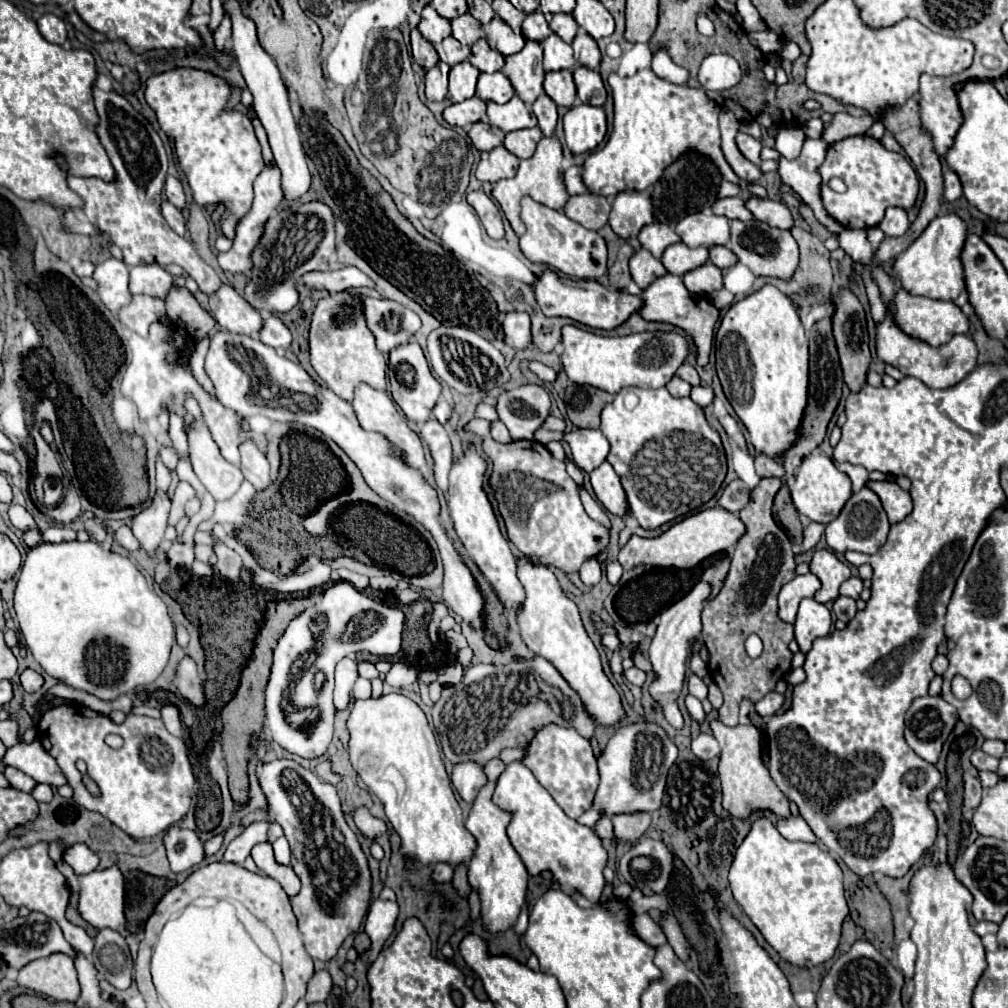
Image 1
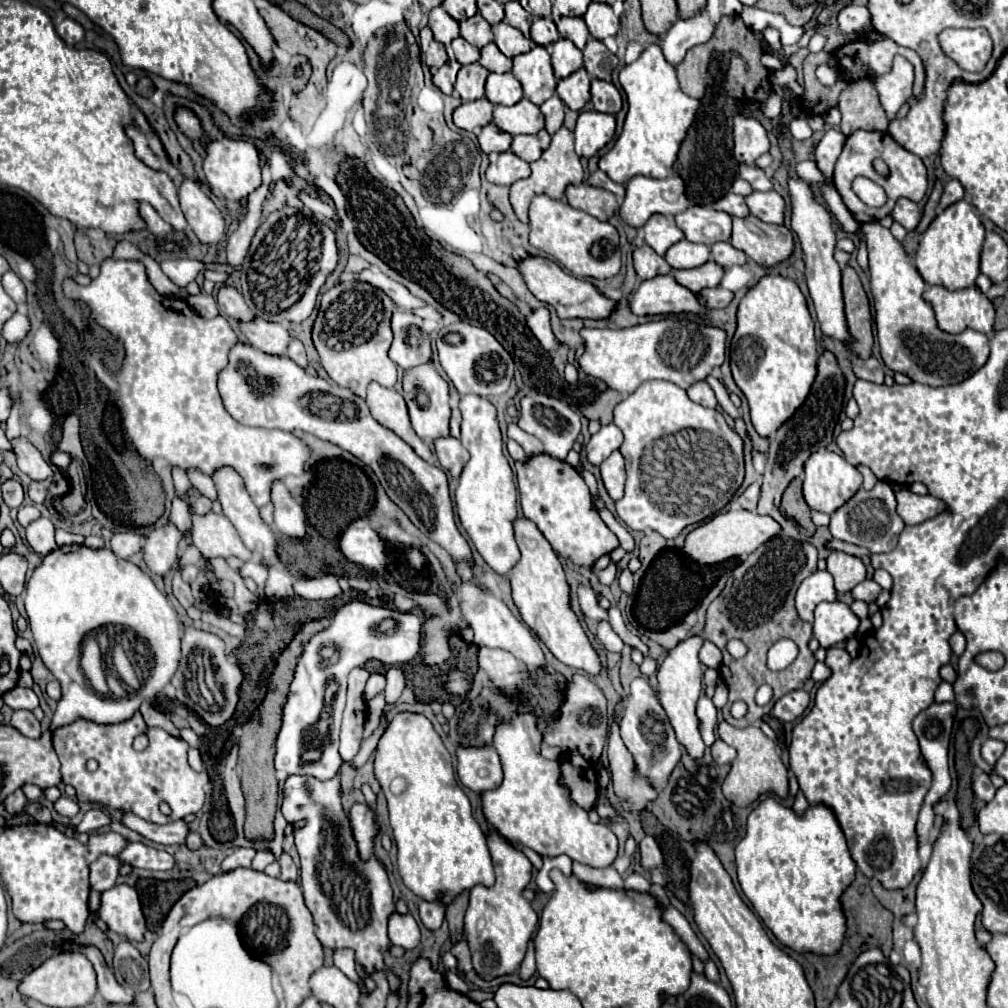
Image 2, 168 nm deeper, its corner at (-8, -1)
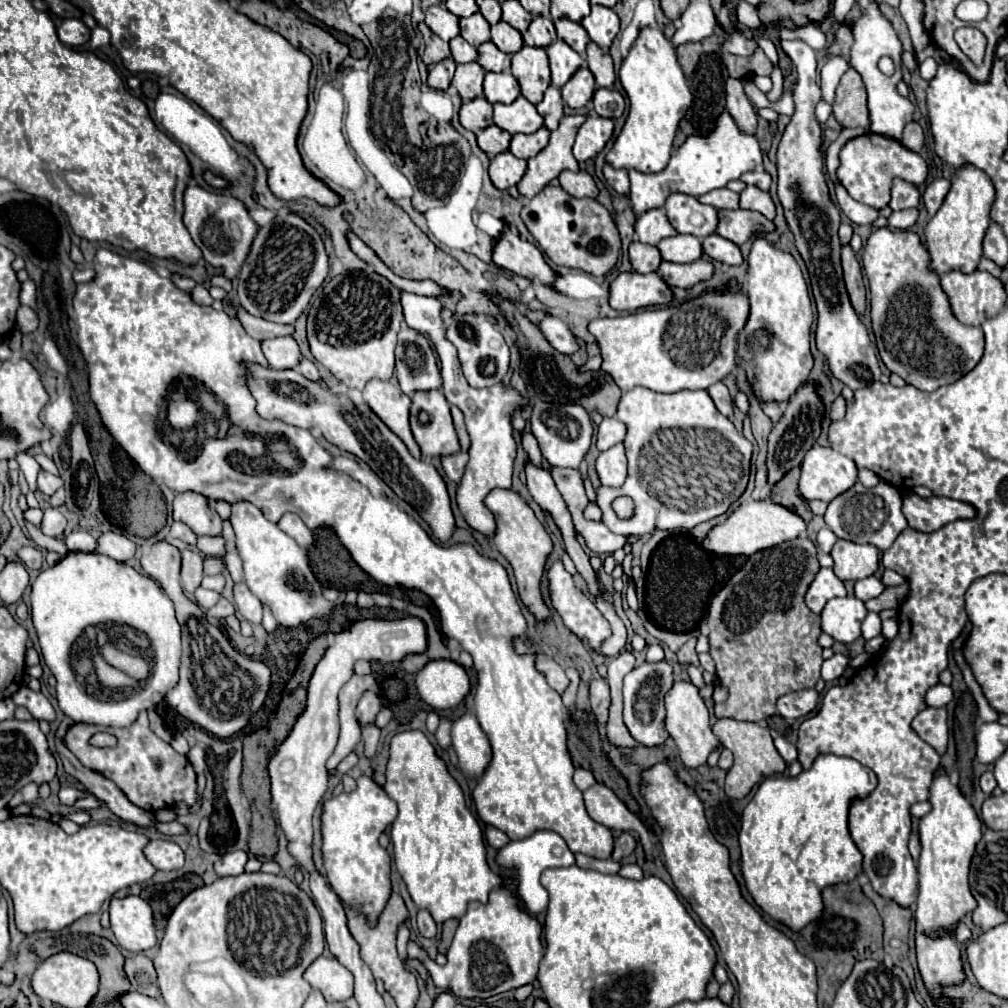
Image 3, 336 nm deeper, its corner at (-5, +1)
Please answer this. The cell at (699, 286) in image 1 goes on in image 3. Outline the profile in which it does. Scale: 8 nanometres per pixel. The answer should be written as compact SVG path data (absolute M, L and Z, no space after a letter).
M695 260L691 264L663 262L659 266L659 274L669 286L693 288L695 284L705 282L713 276L713 264L709 260Z

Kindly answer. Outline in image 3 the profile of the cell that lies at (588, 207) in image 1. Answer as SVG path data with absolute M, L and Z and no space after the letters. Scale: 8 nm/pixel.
M563 170L559 174L559 184L561 188L571 194L573 198L597 198L599 190L593 182L593 178L587 172L571 172Z

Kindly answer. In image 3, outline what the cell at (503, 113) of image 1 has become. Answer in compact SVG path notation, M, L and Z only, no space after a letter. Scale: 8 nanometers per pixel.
M519 96L513 104L497 104L493 122L509 134L533 134L543 126L543 118L535 110L535 106L523 96Z

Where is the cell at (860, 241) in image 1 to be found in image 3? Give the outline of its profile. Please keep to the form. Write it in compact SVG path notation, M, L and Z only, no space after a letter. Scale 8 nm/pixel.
M877 228L871 232L863 250L863 268L869 280L871 292L871 320L877 338L877 348L885 366L899 374L907 384L919 390L937 390L939 386L953 384L967 372L971 372L983 356L983 330L961 324L947 302L939 286L937 274L929 270L929 254L921 246L919 236L907 230L895 232L891 228Z

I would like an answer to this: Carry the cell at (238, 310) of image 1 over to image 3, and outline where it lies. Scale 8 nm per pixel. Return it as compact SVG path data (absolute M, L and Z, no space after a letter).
M277 336L273 340L261 340L261 348L271 368L283 370L283 368L295 368L299 364L301 352L299 352L297 342L291 336Z

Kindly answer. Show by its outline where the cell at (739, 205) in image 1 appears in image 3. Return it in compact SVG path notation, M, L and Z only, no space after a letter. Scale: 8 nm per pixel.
M719 188L719 190L711 190L711 192L703 194L699 198L699 202L709 204L709 206L715 206L717 210L723 210L723 208L737 210L739 208L739 194L737 192L731 192L729 188Z

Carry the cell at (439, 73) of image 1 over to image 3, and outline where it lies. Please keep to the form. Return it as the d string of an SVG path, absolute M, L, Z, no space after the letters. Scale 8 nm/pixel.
M445 58L433 66L429 66L429 78L427 84L435 90L447 90L451 80L453 80L453 72L455 72L455 60L453 58Z

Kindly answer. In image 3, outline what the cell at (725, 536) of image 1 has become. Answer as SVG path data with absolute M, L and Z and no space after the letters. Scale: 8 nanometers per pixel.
M743 493L741 497L745 497L744 502L739 505L735 512L729 514L729 518L717 526L713 526L705 540L703 540L703 548L707 552L717 552L719 556L737 556L737 554L745 554L751 556L759 550L771 548L775 544L781 544L785 540L793 540L799 536L799 532L803 532L807 528L807 524L791 510L771 502L771 500L753 500L747 493Z

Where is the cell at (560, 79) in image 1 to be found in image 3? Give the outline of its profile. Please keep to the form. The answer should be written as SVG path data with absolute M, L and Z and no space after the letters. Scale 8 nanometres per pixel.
M583 64L561 88L561 96L569 108L583 108L595 92L595 78Z

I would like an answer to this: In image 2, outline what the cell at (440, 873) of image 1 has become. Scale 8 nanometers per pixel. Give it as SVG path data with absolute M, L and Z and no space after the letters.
M420 902L420 920L428 930L438 930L444 922L444 906L436 906L436 902Z

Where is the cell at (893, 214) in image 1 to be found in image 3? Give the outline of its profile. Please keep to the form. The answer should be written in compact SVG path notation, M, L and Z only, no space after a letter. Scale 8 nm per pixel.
M893 180L893 188L891 188L891 210L897 212L897 210L907 210L907 208L917 208L919 204L919 190L905 182L905 180Z

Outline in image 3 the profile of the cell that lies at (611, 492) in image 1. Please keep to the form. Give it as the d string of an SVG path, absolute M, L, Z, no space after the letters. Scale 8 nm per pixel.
M617 444L617 446L613 446L613 448L599 454L597 474L599 474L599 480L601 480L603 486L619 488L625 482L627 460L625 460L623 444Z

